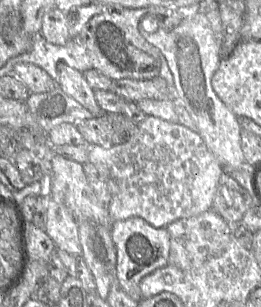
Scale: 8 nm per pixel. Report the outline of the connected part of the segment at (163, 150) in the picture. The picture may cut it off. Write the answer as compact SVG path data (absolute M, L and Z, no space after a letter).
M146 115L136 134L125 143L112 147L88 146L88 162L97 168L110 193L111 221L139 217L155 228L166 228L174 221L197 216L211 209L219 179L225 172L198 132L155 116Z

